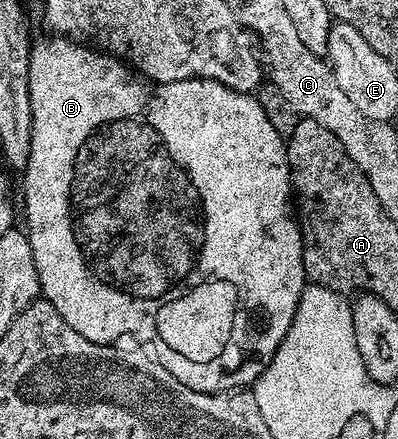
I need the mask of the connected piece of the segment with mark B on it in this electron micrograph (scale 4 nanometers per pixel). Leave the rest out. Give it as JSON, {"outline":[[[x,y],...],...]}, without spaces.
{"outline":[[[51,37],[32,43],[30,53],[30,113],[32,114],[32,136],[30,137],[30,161],[22,172],[24,178],[24,215],[28,218],[26,234],[30,241],[30,249],[34,253],[34,265],[38,269],[38,281],[40,282],[40,295],[62,313],[62,321],[70,325],[86,341],[112,345],[117,342],[119,335],[124,335],[127,331],[152,331],[156,330],[156,336],[152,339],[151,350],[154,358],[160,362],[182,385],[190,385],[190,389],[216,395],[220,391],[235,391],[247,388],[255,384],[256,378],[266,369],[266,365],[274,357],[278,345],[286,337],[290,325],[294,321],[294,313],[298,309],[298,301],[302,297],[306,286],[306,276],[304,273],[304,258],[302,257],[302,237],[300,236],[300,225],[297,216],[294,214],[294,192],[292,190],[292,174],[288,168],[288,149],[285,136],[270,125],[270,120],[266,118],[266,113],[262,109],[259,98],[251,94],[235,91],[226,85],[222,85],[213,79],[183,79],[182,81],[170,81],[169,83],[154,83],[151,79],[145,79],[143,75],[137,73],[129,67],[123,59],[117,59],[114,55],[109,55],[99,49],[93,49],[80,41],[73,41],[67,37]]]}

